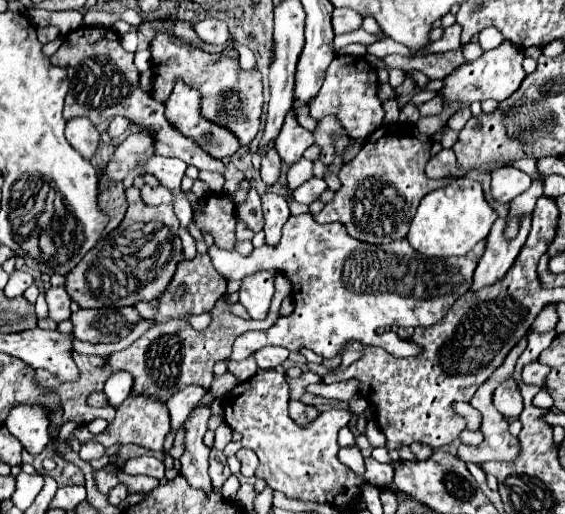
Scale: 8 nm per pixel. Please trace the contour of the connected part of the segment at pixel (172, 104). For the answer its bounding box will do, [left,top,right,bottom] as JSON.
[165,83,239,157]

